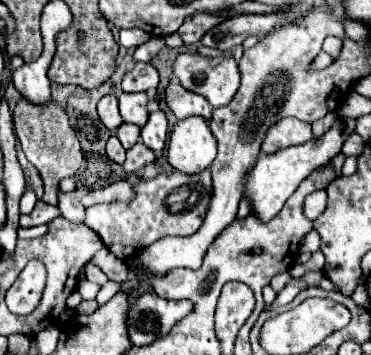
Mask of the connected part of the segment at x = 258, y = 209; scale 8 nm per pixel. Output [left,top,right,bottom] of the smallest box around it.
[245,117,355,221]

